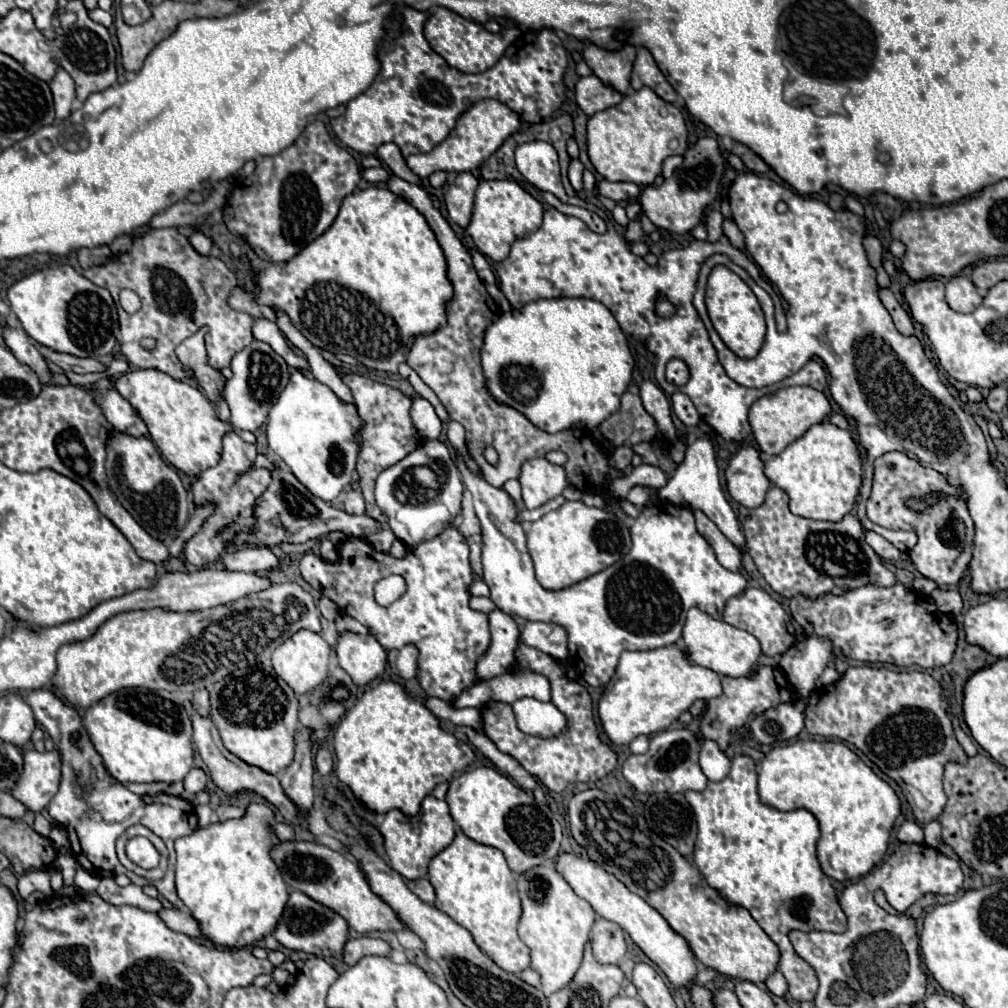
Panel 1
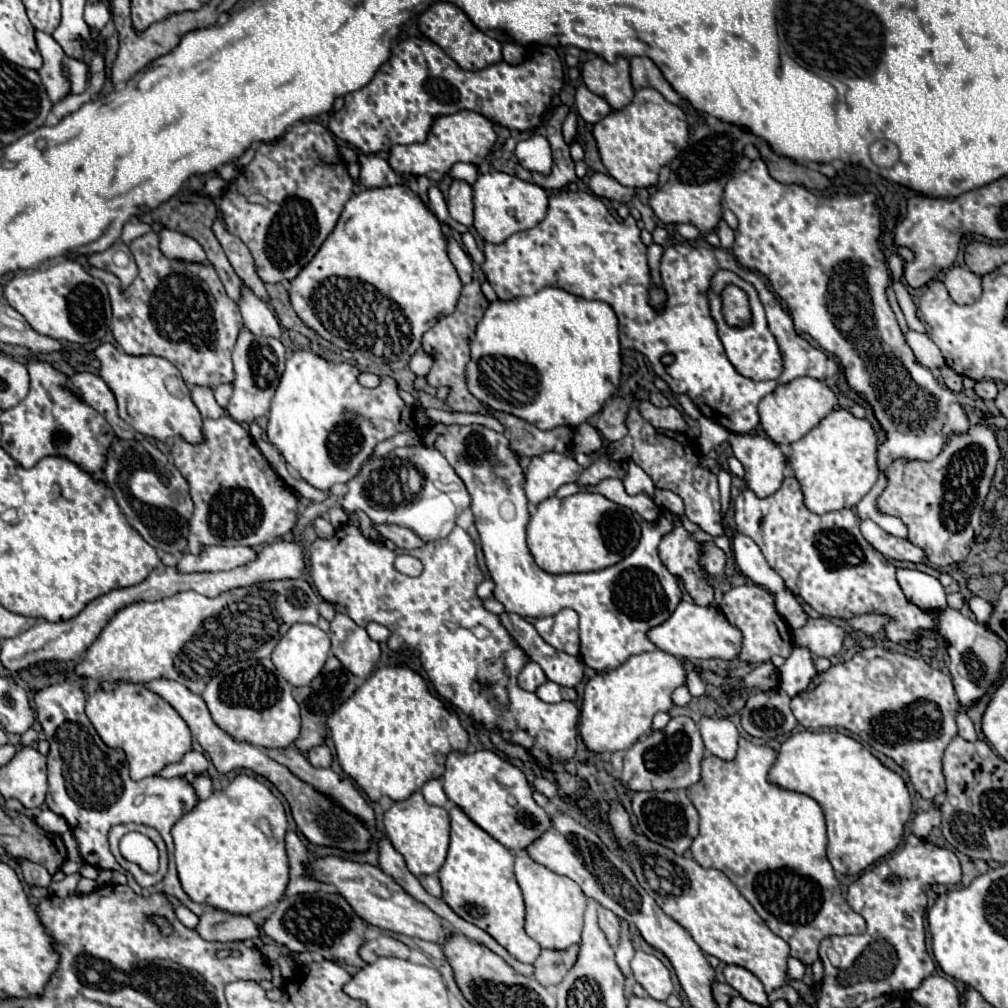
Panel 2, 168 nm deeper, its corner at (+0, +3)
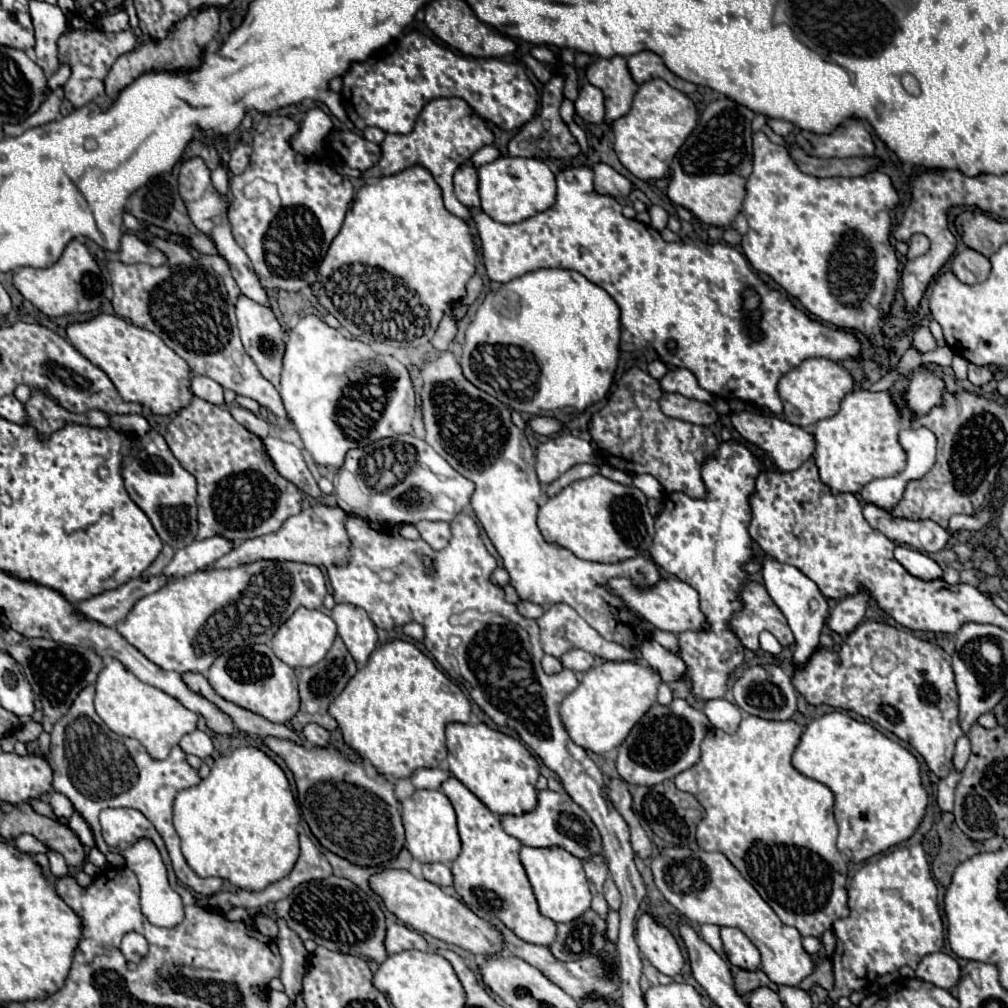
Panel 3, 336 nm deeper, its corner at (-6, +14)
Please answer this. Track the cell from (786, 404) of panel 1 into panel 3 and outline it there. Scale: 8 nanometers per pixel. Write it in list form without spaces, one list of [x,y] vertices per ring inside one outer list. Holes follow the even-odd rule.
[[[809,358],[801,366],[793,368],[779,380],[779,398],[783,402],[783,416],[787,422],[811,430],[811,426],[823,418],[831,418],[839,410],[839,402],[853,390],[853,376],[837,362],[825,358]]]

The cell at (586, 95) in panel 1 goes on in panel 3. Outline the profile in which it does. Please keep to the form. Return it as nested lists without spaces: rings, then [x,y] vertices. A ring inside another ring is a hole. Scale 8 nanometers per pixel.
[[[585,84],[579,92],[579,98],[575,100],[577,114],[587,122],[603,122],[605,120],[605,96],[599,88],[593,84]]]

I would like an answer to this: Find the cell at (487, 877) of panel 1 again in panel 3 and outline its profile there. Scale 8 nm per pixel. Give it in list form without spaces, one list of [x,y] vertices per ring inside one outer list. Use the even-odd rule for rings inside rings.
[[[451,776],[447,782],[443,782],[441,792],[451,800],[457,812],[461,836],[461,852],[451,862],[451,872],[455,876],[455,892],[471,906],[475,906],[477,902],[481,910],[499,918],[521,940],[537,946],[549,946],[555,940],[557,926],[555,922],[539,914],[535,894],[519,862],[521,842],[509,836],[503,830],[499,818],[491,814],[491,810],[487,810],[487,806],[475,794],[471,794],[457,778]]]

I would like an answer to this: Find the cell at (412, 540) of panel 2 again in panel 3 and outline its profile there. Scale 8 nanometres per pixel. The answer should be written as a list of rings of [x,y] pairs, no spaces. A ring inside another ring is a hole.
[[[421,520],[415,524],[421,538],[433,546],[435,550],[441,550],[447,546],[449,538],[451,538],[451,530],[449,530],[449,524],[447,522],[427,522],[427,520]]]

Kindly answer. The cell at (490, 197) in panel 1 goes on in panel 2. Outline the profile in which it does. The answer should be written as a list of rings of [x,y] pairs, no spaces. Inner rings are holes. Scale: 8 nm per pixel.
[[[501,171],[479,175],[477,183],[473,185],[473,203],[475,229],[489,243],[503,243],[509,235],[531,229],[533,225],[541,223],[547,213],[547,193],[543,187]]]

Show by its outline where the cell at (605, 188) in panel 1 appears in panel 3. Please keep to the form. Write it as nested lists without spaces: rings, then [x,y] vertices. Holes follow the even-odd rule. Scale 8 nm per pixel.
[[[603,162],[597,164],[593,172],[595,172],[595,190],[599,194],[619,198],[619,196],[629,196],[629,192],[633,190],[633,184],[625,176],[621,176],[617,170],[613,170]]]

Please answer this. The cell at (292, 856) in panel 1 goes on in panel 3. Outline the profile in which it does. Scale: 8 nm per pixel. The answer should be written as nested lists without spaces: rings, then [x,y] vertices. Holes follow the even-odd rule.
[[[387,868],[383,872],[373,874],[369,878],[369,886],[377,896],[381,896],[389,912],[393,912],[401,922],[409,924],[417,932],[431,934],[443,942],[461,946],[473,954],[495,954],[503,950],[499,930],[495,930],[487,920],[481,920],[479,916],[475,916],[457,898],[453,898],[451,894],[445,894],[439,886],[431,884],[425,878],[417,878],[407,870]]]

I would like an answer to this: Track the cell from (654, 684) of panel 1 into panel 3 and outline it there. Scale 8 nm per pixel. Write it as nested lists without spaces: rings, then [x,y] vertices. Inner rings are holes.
[[[631,660],[603,662],[585,672],[579,688],[571,692],[561,704],[561,720],[571,740],[585,750],[603,754],[619,746],[639,718],[655,704],[661,674],[649,664]]]

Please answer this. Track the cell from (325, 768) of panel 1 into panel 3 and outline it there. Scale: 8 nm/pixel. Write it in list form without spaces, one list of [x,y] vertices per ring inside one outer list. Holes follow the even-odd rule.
[[[307,724],[303,728],[303,736],[307,738],[307,742],[311,746],[319,746],[319,748],[325,748],[329,744],[329,732],[321,726],[315,726],[315,724]]]

